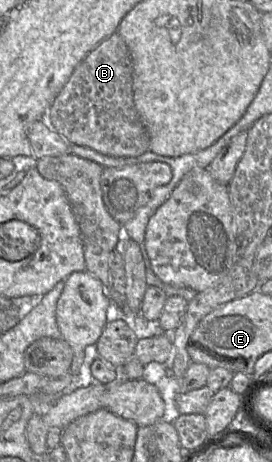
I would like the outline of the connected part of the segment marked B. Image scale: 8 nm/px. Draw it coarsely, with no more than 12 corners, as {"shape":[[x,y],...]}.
{"shape":[[117,32],[49,107],[66,140],[113,157],[149,151],[130,51]]}

